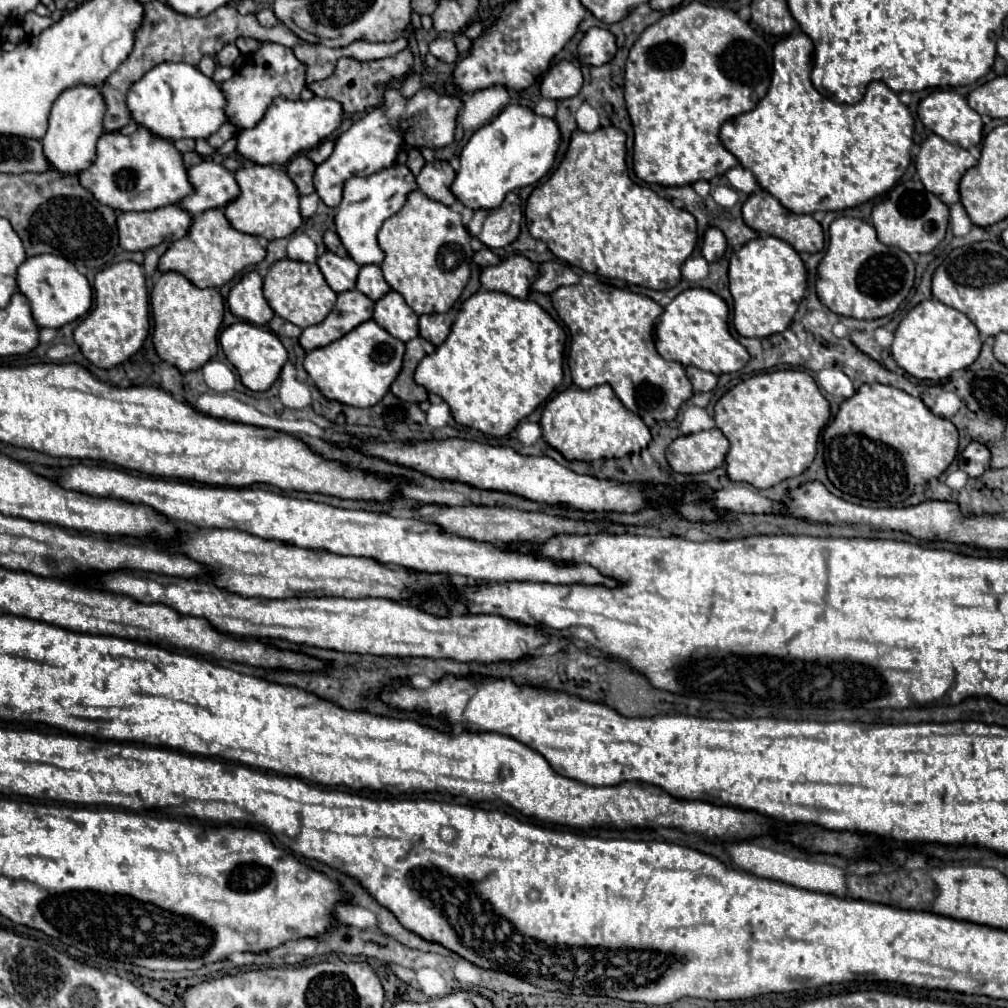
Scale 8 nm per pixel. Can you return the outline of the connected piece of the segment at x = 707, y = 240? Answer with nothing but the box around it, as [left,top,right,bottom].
[703,227,727,263]

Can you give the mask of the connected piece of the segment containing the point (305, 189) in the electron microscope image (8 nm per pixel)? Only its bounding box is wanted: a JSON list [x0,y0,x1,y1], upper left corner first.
[287,155,315,195]

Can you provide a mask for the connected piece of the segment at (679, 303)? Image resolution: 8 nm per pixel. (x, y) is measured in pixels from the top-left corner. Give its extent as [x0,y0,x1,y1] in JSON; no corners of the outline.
[657,289,747,375]

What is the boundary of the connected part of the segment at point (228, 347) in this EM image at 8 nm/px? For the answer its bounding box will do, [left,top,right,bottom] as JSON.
[219,321,287,391]

